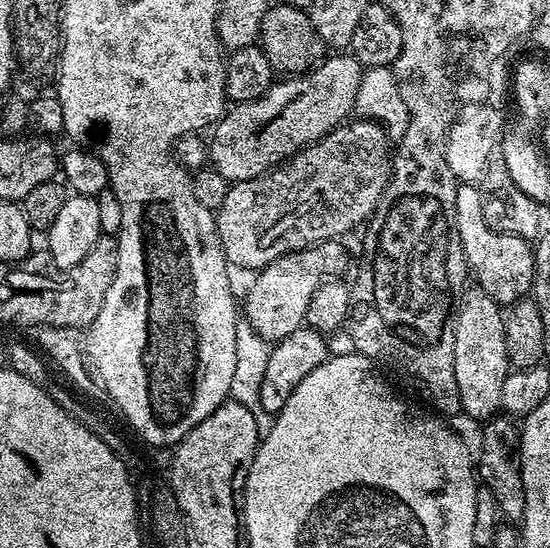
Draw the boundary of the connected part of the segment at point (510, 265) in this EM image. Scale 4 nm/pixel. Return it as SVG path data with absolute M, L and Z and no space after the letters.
M458 186L455 209L457 210L457 236L461 239L461 254L471 268L471 275L477 278L476 286L488 293L496 303L502 305L512 305L526 298L533 290L534 248L531 246L530 240L520 239L502 231L492 231L485 224L485 218L481 212L481 192L476 186Z

